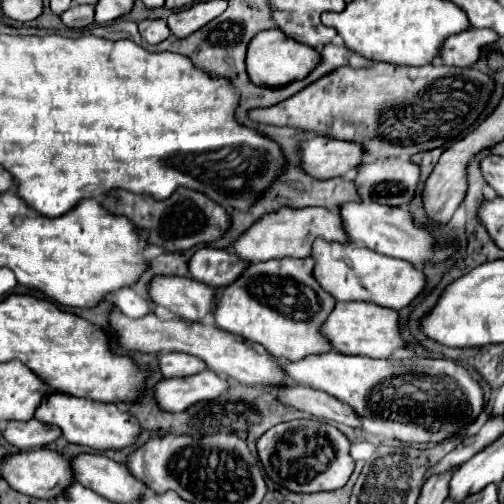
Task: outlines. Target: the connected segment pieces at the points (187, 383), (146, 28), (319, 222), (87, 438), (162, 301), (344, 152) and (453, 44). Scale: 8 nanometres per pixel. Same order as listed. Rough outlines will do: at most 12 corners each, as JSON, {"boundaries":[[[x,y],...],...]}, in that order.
{"boundaries":[[[212,370],[156,384],[162,410],[216,400],[230,382]],[[144,20],[138,28],[148,44],[170,36],[166,20]],[[282,208],[232,248],[250,262],[308,258],[316,238],[348,242],[338,212]],[[48,394],[40,422],[98,452],[128,448],[142,432],[114,404]],[[156,276],[150,298],[186,322],[216,306],[210,286],[182,276]],[[312,136],[302,166],[318,180],[366,162],[360,144]],[[492,30],[450,36],[440,52],[448,66],[474,66],[498,42]]]}

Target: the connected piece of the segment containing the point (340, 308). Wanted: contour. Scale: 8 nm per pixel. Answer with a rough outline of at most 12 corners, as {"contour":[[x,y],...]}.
{"contour":[[336,302],[322,326],[334,350],[390,358],[406,348],[398,312]]}

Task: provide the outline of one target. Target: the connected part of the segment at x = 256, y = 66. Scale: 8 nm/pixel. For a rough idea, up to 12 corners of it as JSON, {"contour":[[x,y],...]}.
{"contour":[[278,28],[252,38],[246,70],[256,86],[304,80],[320,52]]}

